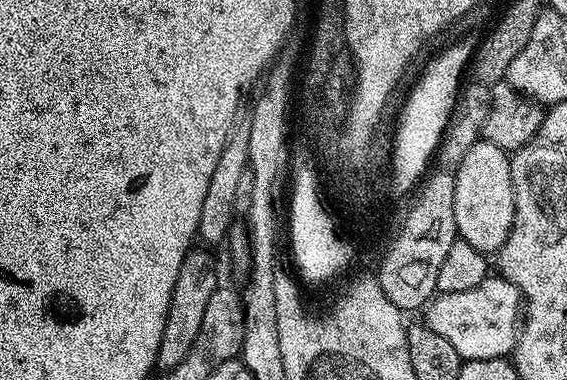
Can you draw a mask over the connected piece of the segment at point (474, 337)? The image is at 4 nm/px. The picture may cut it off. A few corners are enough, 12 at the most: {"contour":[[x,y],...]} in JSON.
{"contour":[[488,276],[431,298],[424,322],[463,360],[513,355],[524,299]]}

